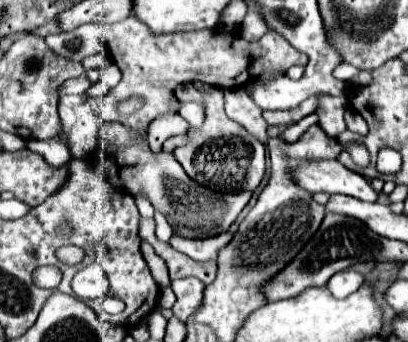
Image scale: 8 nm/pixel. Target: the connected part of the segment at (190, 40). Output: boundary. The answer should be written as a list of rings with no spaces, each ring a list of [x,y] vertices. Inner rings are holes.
[[[127,18],[123,22],[117,24],[107,24],[103,26],[103,36],[105,36],[105,44],[107,44],[107,52],[111,54],[111,60],[121,68],[123,72],[123,80],[117,88],[113,88],[105,98],[89,98],[85,106],[89,106],[91,110],[87,110],[81,120],[73,126],[73,130],[69,132],[69,152],[73,158],[85,158],[87,154],[91,154],[93,150],[99,148],[99,130],[103,126],[103,122],[109,120],[121,120],[125,126],[135,128],[135,130],[147,130],[149,124],[163,114],[171,114],[171,98],[173,98],[173,90],[171,88],[163,88],[163,86],[147,86],[153,80],[165,80],[165,82],[175,82],[175,84],[185,84],[185,82],[203,82],[203,84],[211,84],[217,88],[237,88],[237,86],[245,86],[249,80],[259,78],[259,74],[263,70],[275,70],[285,74],[289,66],[293,64],[307,64],[307,56],[299,50],[295,50],[291,44],[287,44],[287,40],[283,36],[279,36],[277,32],[267,32],[257,44],[249,44],[243,38],[239,38],[237,34],[217,34],[217,30],[203,30],[203,32],[177,32],[177,34],[163,34],[163,36],[155,36],[147,30],[147,26],[135,18]],[[131,96],[141,96],[145,100],[145,106],[127,118],[119,118],[117,116],[117,102],[131,98]]]

